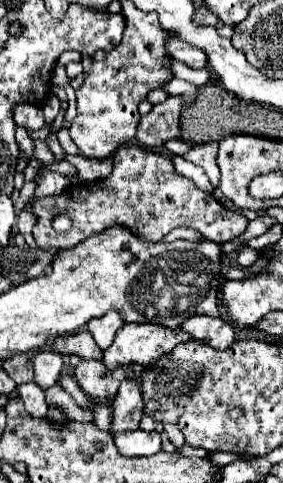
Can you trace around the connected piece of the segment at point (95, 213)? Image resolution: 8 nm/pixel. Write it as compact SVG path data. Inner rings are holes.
M124 145L114 153L114 171L110 177L94 183L70 185L68 191L56 197L36 199L34 213L38 215L38 223L34 225L32 235L42 249L70 249L86 237L116 225L126 227L130 233L146 241L160 241L174 227L192 227L216 243L236 239L248 225L248 219L242 213L224 209L212 193L200 191L190 179L176 173L170 159L140 149L138 145ZM60 213L68 213L74 221L68 233L56 233L52 229L52 217Z

